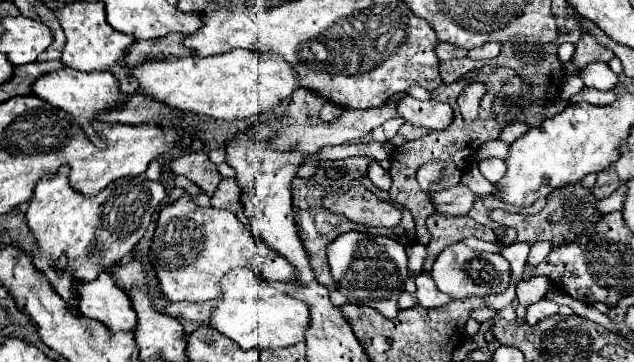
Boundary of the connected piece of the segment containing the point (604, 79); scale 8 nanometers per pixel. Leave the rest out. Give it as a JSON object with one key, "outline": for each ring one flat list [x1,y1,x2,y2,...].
{"outline":[[595,61,595,63,585,65,579,71,579,77,583,79,585,87,593,87,599,91,607,91,607,89,613,89,617,85,617,75,603,61]]}

